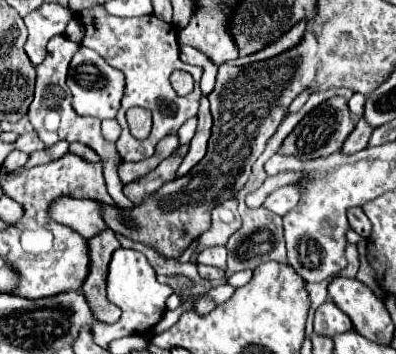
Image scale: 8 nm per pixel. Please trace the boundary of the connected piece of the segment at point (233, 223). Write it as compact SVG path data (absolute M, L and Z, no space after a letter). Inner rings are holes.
M232 197L218 205L212 211L212 227L200 235L200 245L196 251L202 251L202 247L212 245L224 245L226 239L240 227L240 213L238 213L238 199Z

